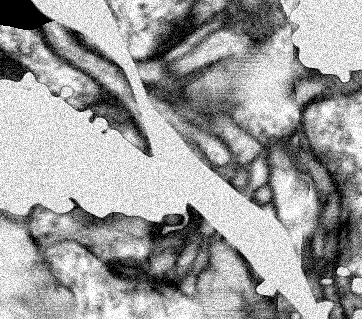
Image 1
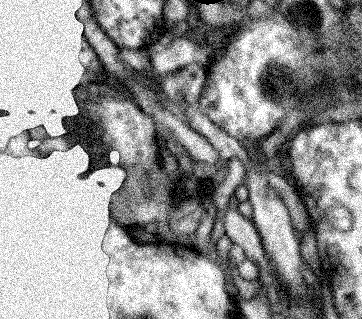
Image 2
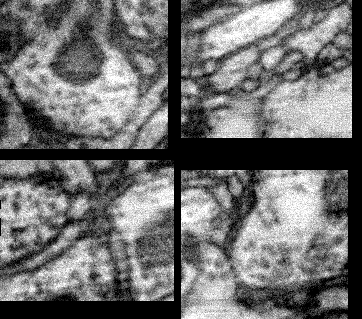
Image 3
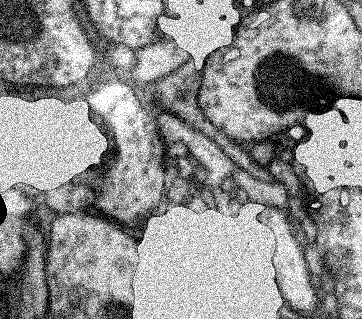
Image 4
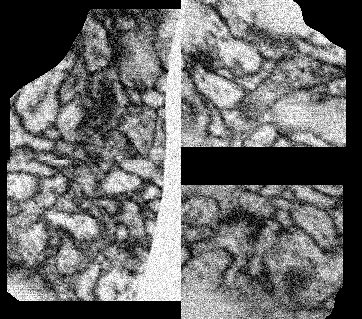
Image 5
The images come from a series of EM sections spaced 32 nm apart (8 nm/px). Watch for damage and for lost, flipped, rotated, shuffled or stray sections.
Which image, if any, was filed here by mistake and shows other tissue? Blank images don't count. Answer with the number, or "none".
5

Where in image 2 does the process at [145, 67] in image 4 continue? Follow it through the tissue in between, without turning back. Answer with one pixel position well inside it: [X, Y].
[182, 53]

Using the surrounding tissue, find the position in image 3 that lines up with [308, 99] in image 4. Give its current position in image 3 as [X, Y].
[92, 30]

